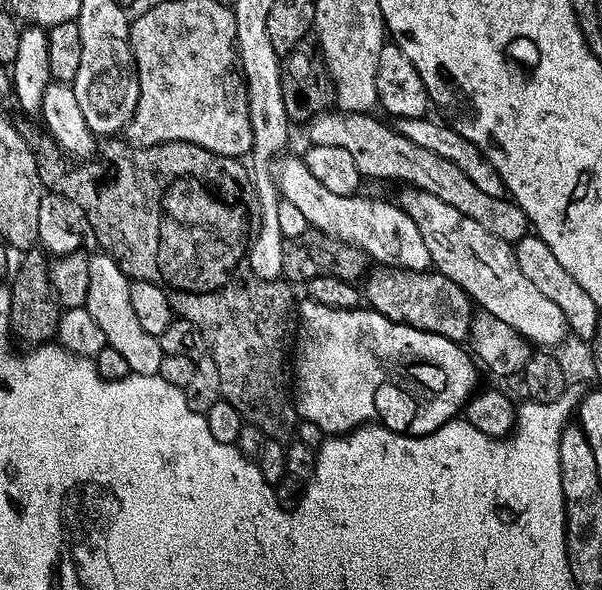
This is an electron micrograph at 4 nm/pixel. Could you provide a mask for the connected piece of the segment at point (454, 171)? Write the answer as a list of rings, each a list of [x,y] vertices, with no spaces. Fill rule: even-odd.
[[[338,111],[323,112],[311,120],[311,142],[317,147],[344,148],[352,154],[364,179],[398,179],[419,191],[432,193],[499,239],[517,244],[531,234],[530,218],[511,200],[489,195],[492,175],[484,175],[478,161],[452,139],[455,128],[436,125],[430,119],[409,118],[403,122],[402,134],[386,127],[374,115],[346,115]]]

